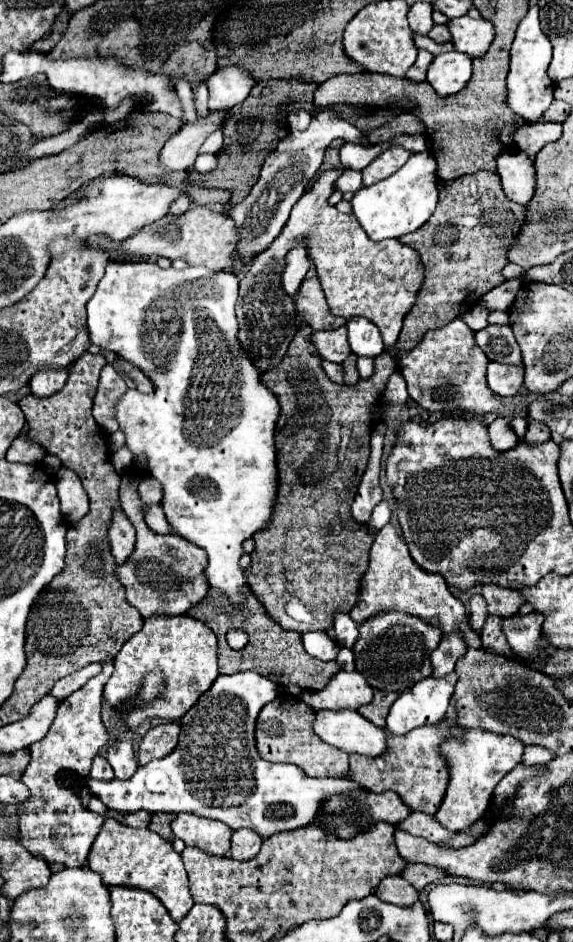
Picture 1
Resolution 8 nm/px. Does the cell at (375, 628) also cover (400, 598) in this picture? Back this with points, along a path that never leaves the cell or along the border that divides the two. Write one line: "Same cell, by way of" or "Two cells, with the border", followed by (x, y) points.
Two cells, with the border (358, 625), (365, 622), (365, 620), (371, 619), (373, 616), (377, 616), (377, 614), (389, 612), (411, 614), (411, 616), (416, 616), (431, 624)

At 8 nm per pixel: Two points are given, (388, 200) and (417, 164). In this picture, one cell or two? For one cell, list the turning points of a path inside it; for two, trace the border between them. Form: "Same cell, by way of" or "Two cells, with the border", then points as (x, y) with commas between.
Same cell, by way of (393, 190)

